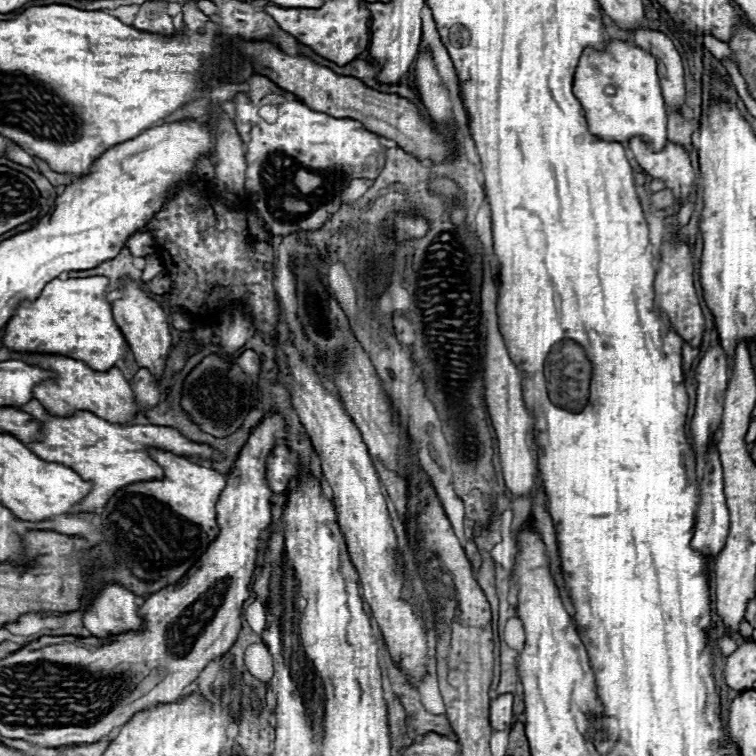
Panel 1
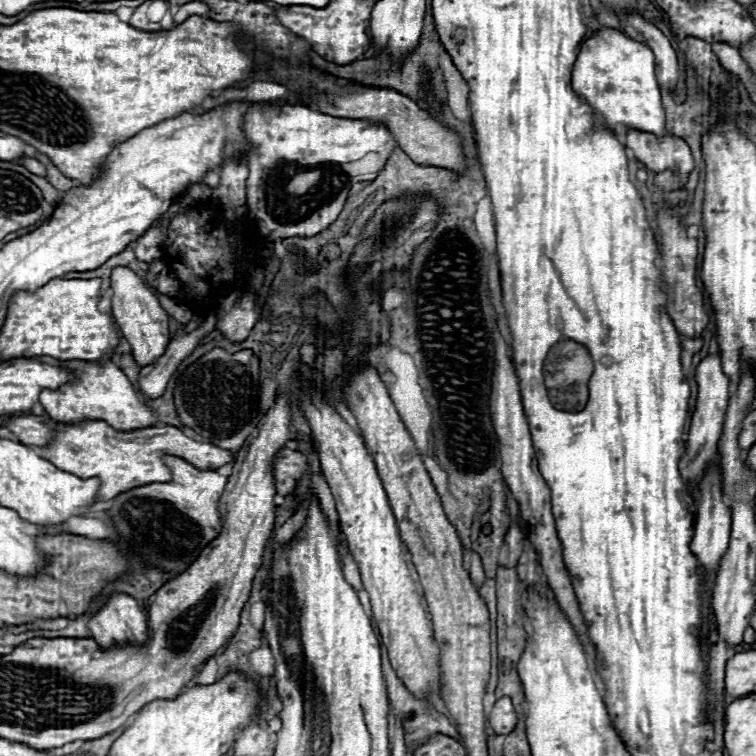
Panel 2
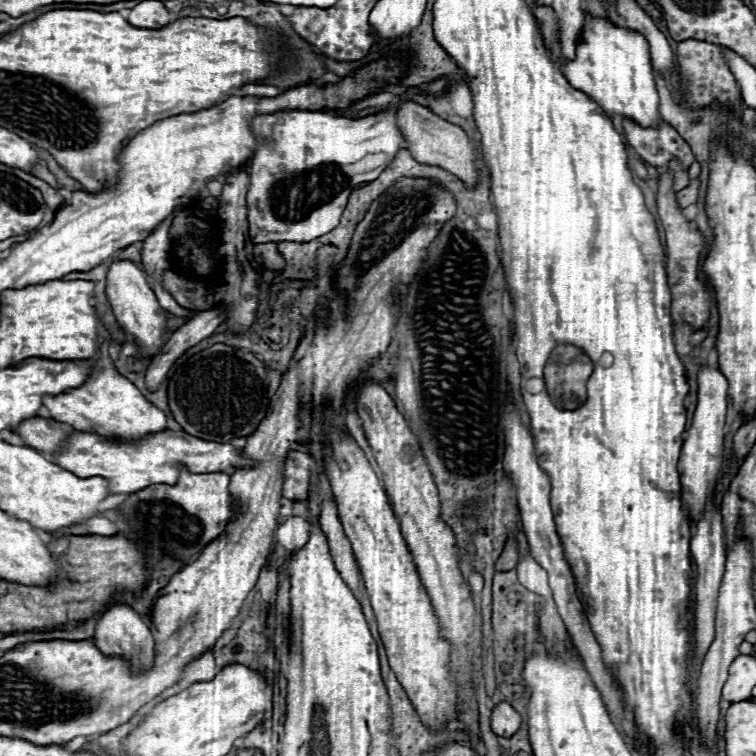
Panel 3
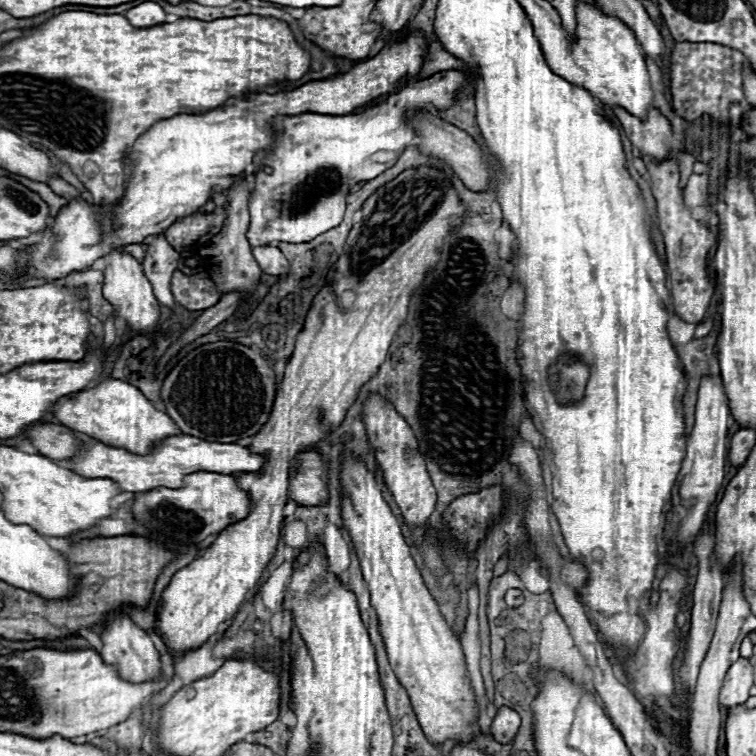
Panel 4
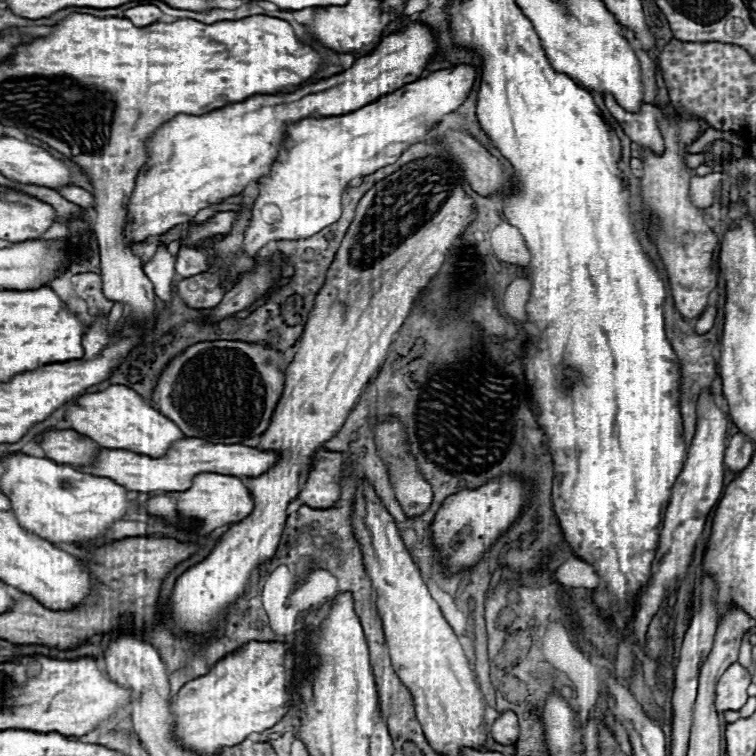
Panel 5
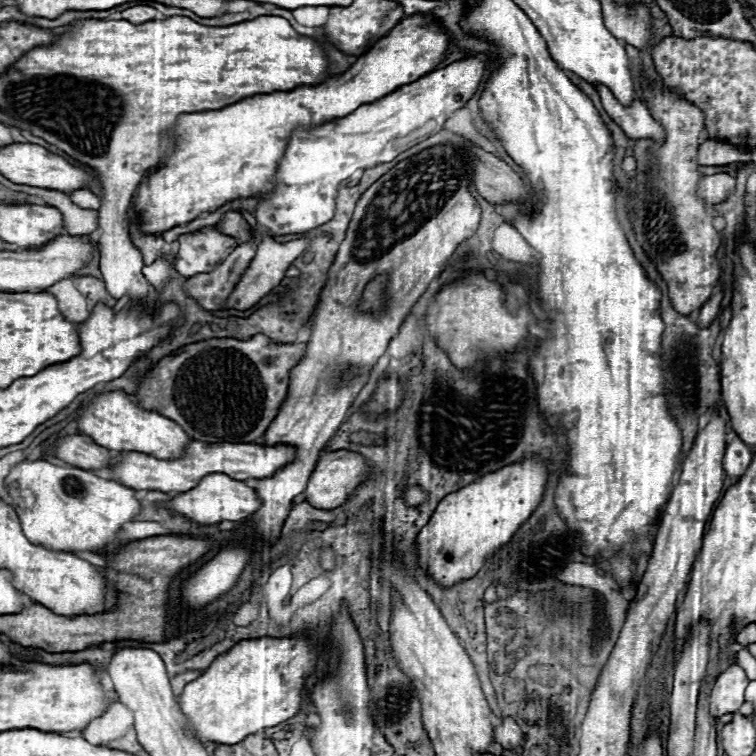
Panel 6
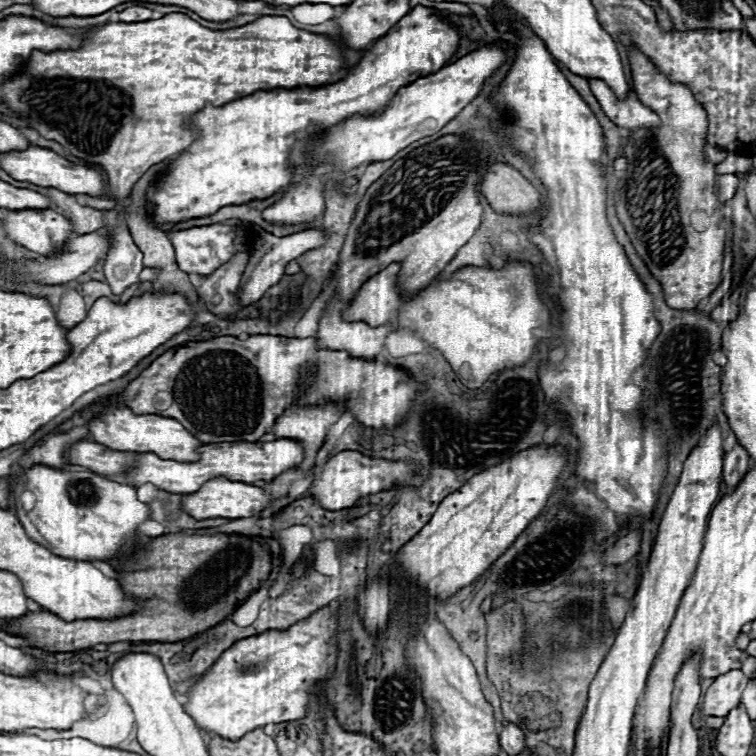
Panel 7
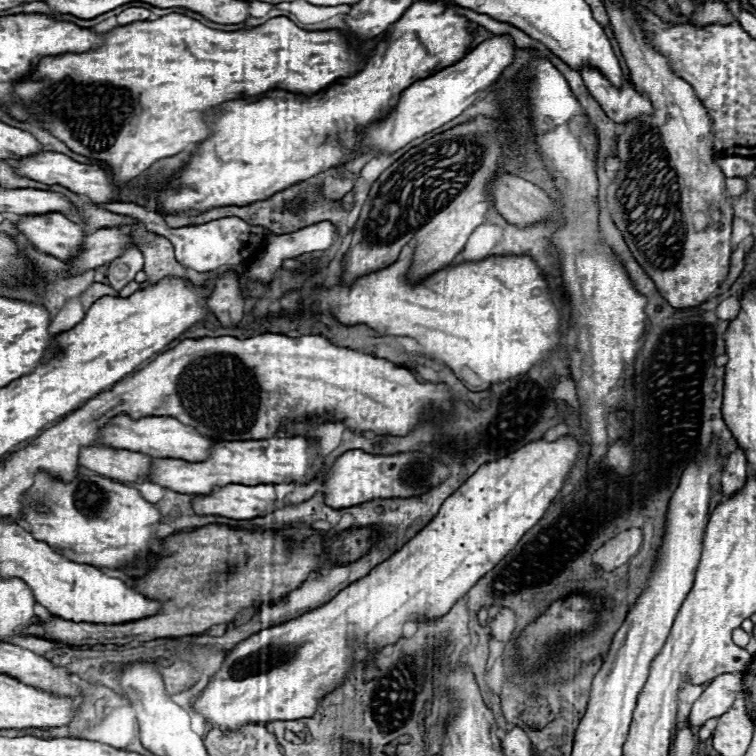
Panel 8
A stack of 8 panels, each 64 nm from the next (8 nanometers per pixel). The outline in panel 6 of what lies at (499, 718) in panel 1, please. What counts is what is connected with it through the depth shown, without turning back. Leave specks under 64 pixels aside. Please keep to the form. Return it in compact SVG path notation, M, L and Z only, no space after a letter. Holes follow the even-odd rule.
M506 716L496 728L494 728L494 738L498 744L502 744L504 748L518 748L520 740L522 740L522 732L518 728L518 724L514 722L512 716Z

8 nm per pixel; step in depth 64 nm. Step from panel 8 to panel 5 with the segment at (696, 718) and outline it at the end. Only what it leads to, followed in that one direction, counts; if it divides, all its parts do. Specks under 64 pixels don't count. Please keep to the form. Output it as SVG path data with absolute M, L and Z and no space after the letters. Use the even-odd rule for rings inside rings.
M732 664L716 686L716 710L740 710L748 700L750 672L742 664Z

